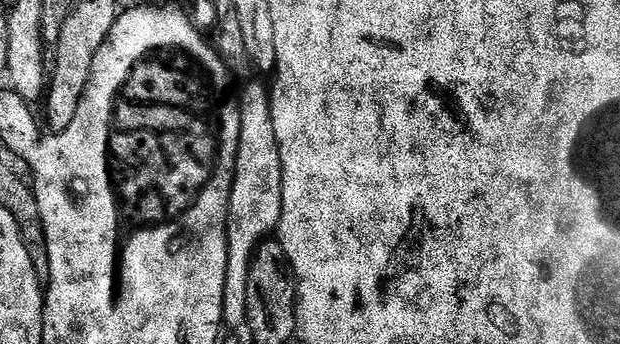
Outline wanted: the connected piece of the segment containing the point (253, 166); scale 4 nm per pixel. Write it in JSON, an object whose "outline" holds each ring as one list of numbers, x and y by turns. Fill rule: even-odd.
{"outline":[[251,79,243,87,241,102,241,137,237,145,237,161,233,189,227,214,227,272,223,294,223,322,229,328,242,328,247,322,249,301,249,265,259,244,278,228,281,221,283,166,277,149,277,133,273,133,271,97,266,82]]}

